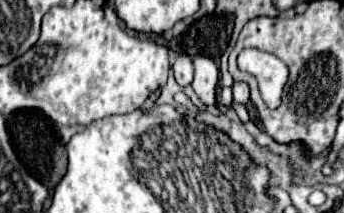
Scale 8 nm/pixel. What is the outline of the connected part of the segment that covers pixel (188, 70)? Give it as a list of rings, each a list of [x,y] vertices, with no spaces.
[[[178,54],[172,70],[174,70],[174,74],[176,74],[176,82],[178,82],[178,84],[190,84],[192,78],[194,78],[192,58],[190,58],[188,54]]]

